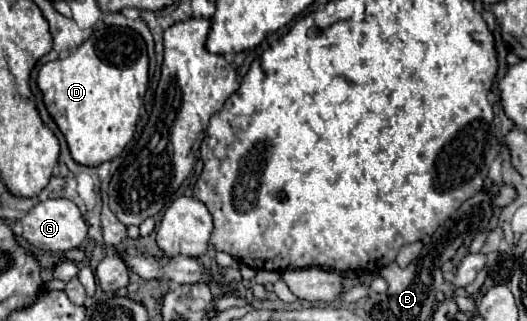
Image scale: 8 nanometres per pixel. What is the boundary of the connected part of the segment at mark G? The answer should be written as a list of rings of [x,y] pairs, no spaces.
[[[45,200],[35,204],[25,216],[21,216],[17,220],[17,224],[21,224],[23,232],[21,236],[39,250],[45,252],[67,252],[73,250],[77,246],[81,246],[81,242],[87,238],[87,224],[79,214],[79,208],[71,202],[71,200]]]

